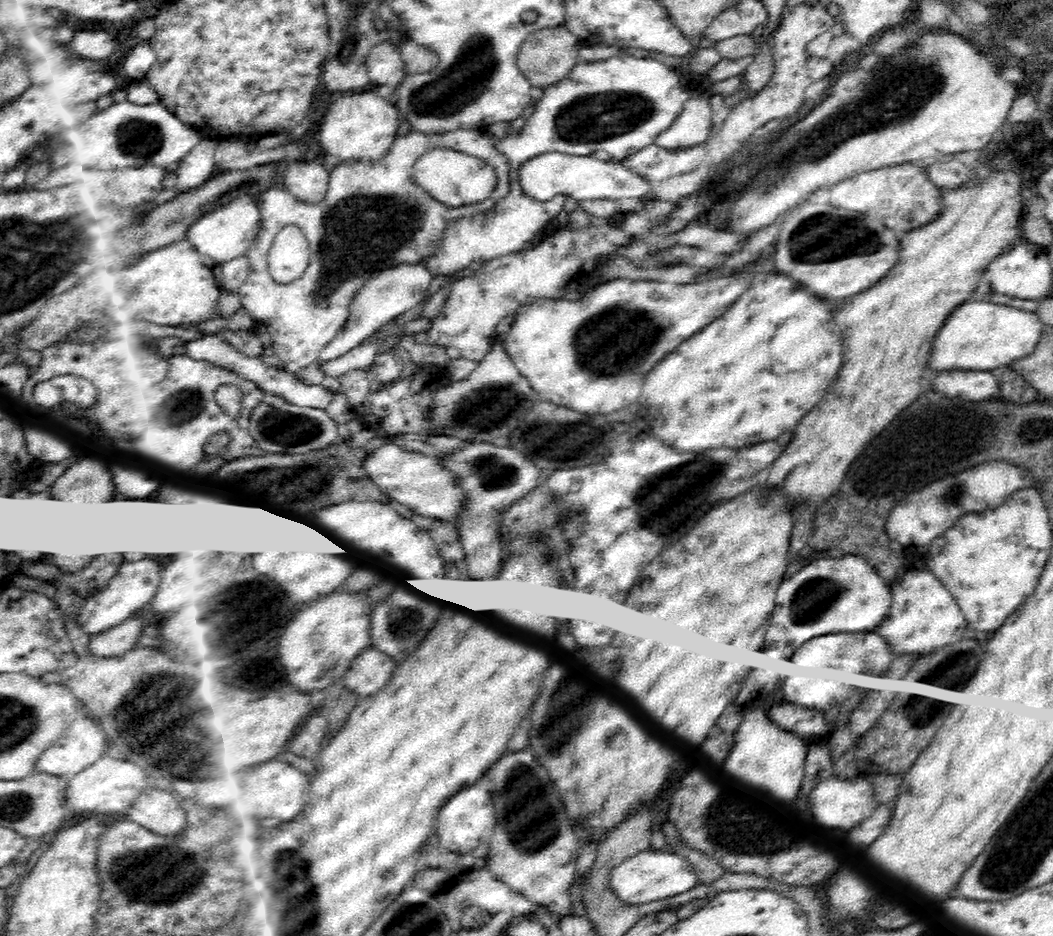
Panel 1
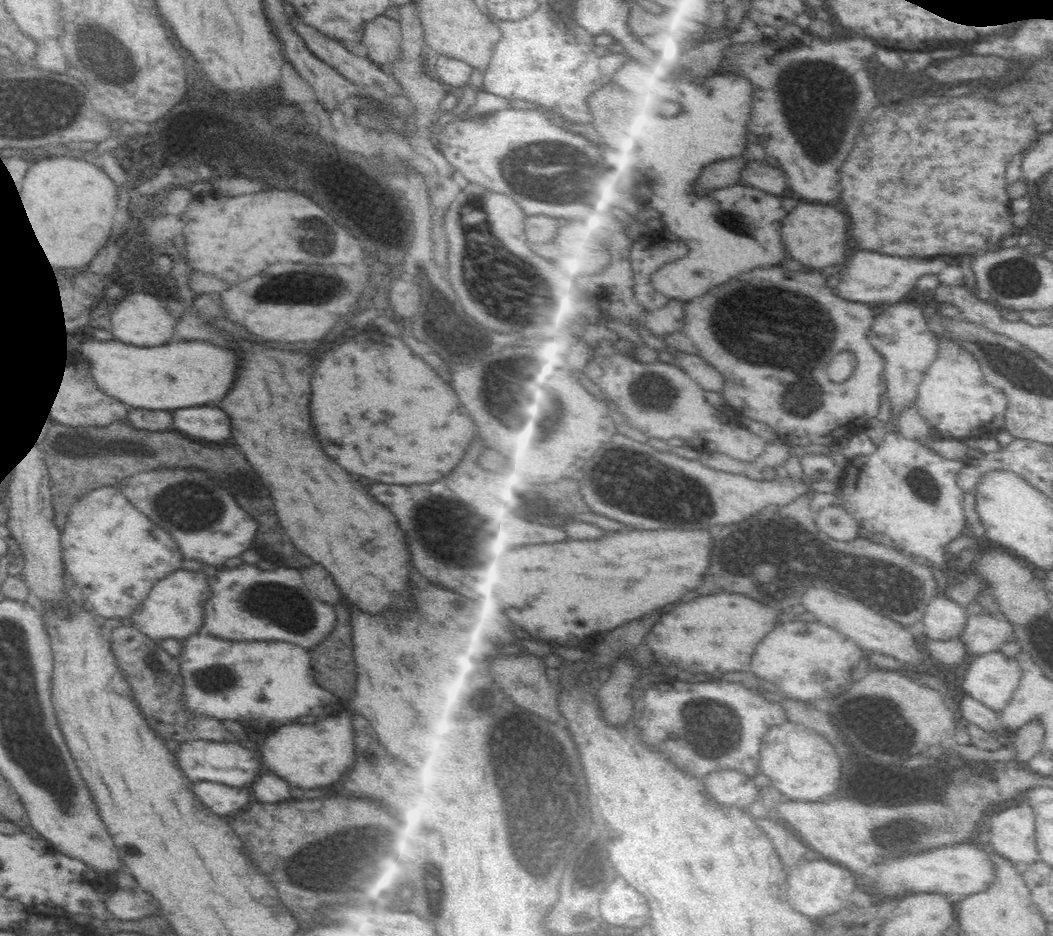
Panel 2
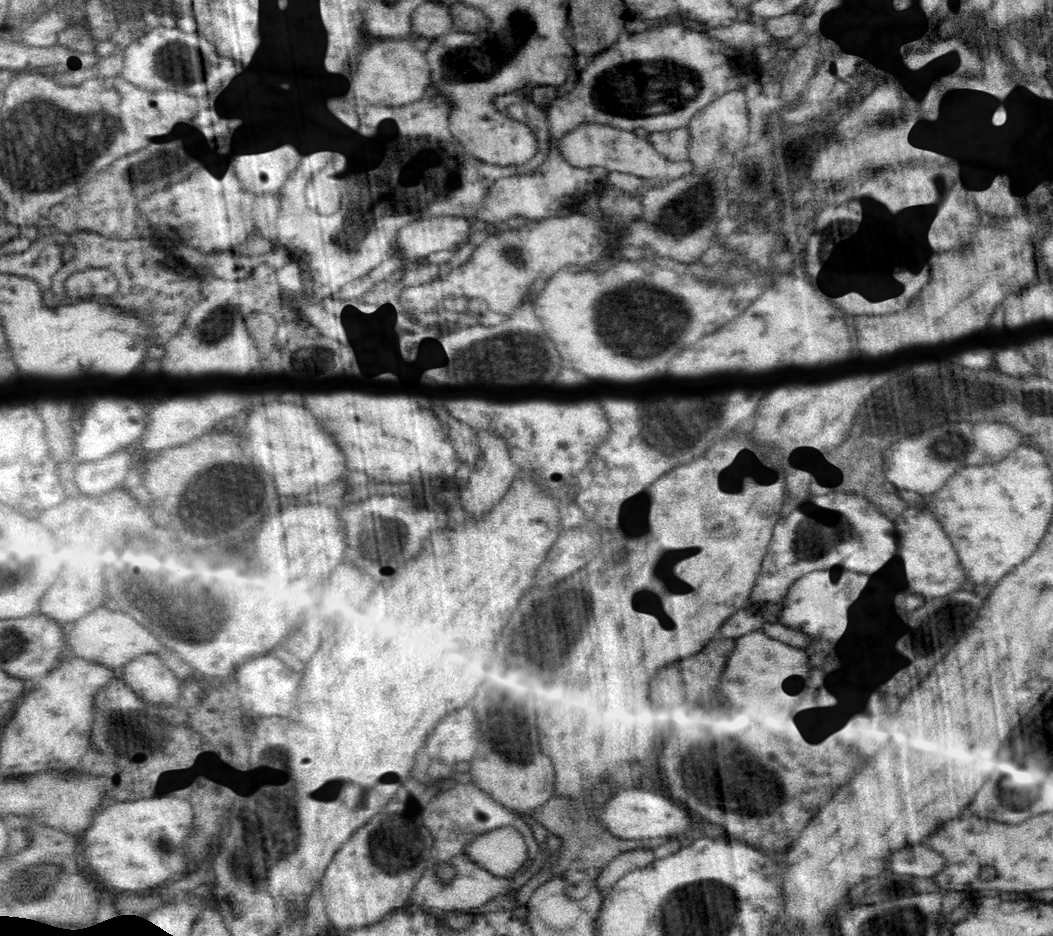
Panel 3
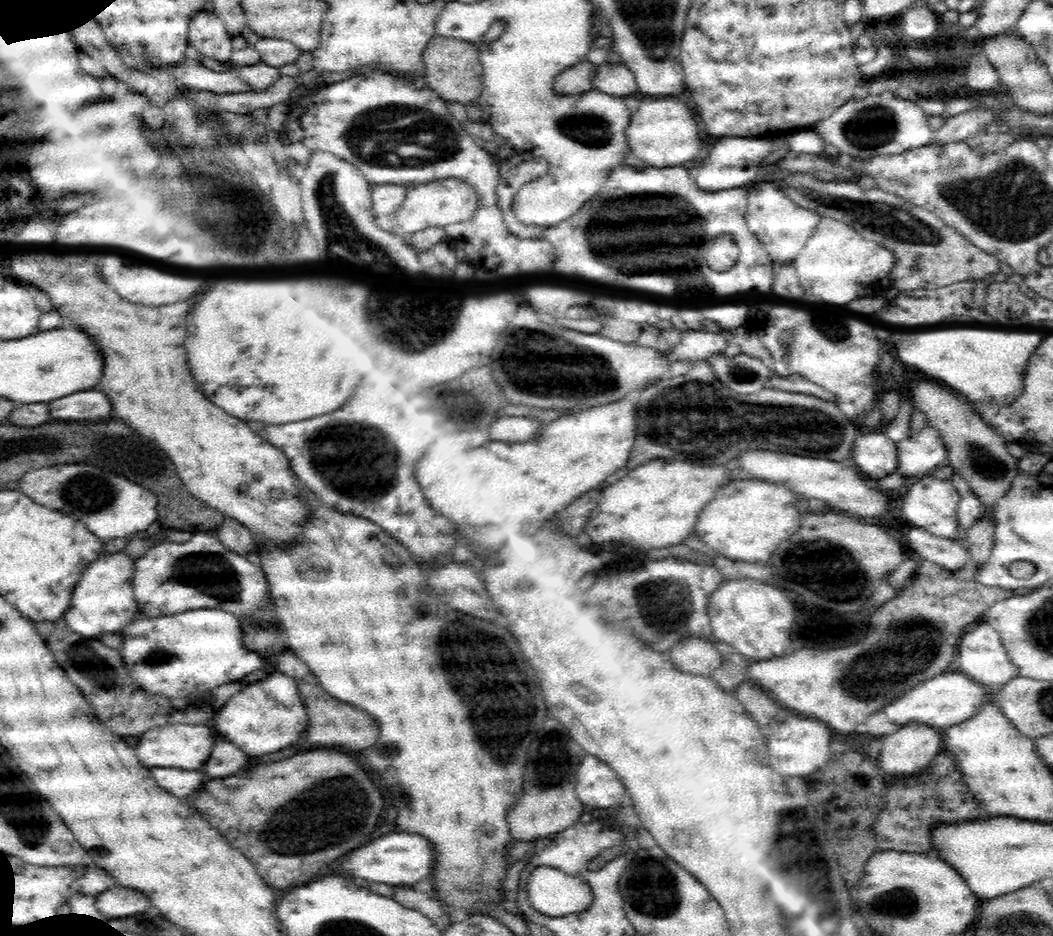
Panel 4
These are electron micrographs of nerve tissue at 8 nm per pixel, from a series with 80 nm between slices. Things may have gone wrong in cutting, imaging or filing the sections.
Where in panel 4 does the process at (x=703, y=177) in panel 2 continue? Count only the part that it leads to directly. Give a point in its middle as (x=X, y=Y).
(x=578, y=79)

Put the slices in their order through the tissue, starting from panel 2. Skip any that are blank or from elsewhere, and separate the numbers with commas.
2, 4, 3, 1

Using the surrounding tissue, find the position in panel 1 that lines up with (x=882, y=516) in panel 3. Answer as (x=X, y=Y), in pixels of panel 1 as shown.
(x=882, y=574)

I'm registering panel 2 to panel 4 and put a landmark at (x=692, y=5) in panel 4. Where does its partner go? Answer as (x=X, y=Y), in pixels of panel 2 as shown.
(x=863, y=122)

